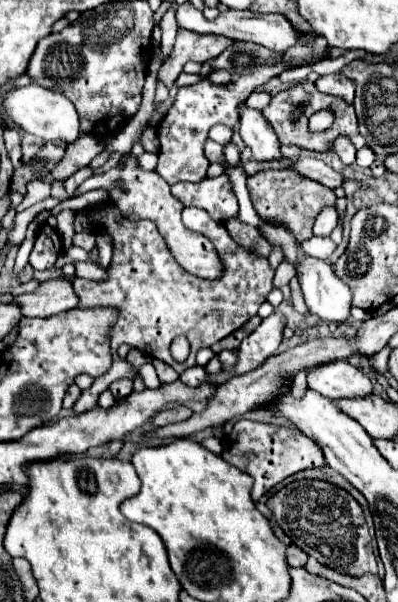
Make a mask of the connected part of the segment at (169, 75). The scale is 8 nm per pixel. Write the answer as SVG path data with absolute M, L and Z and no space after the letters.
M178 29L174 49L172 49L168 61L164 63L164 67L158 71L158 77L162 77L168 83L168 89L170 89L174 79L182 73L184 63L188 63L188 61L204 63L208 59L214 59L230 43L232 43L232 39L226 39L226 37L220 37L220 35L200 35L200 33L194 33L194 31Z

